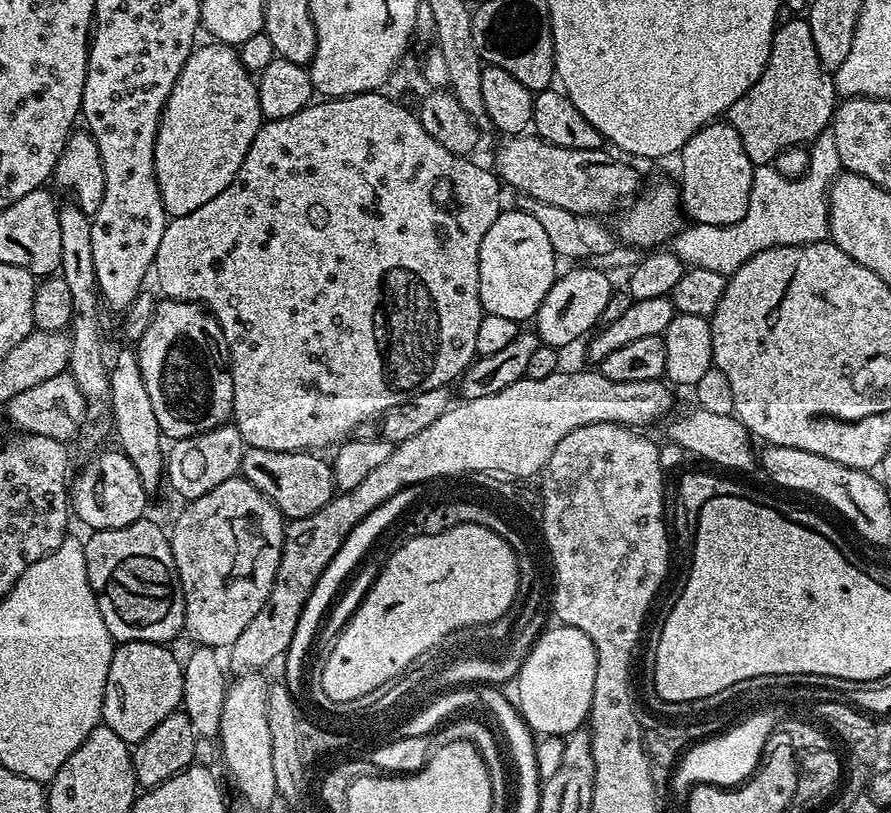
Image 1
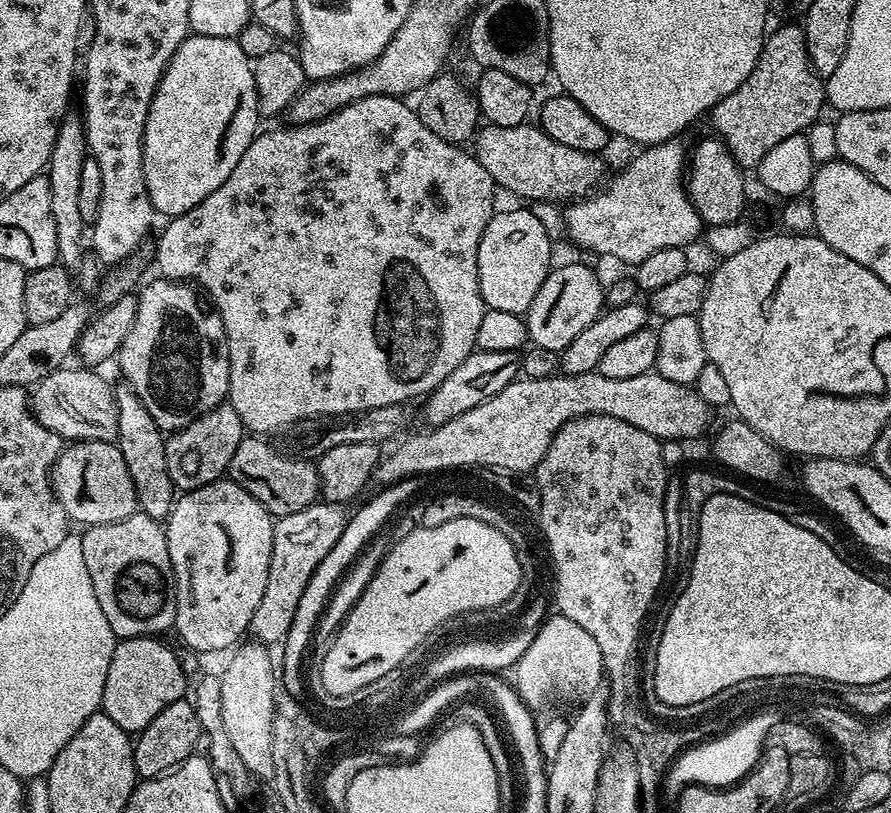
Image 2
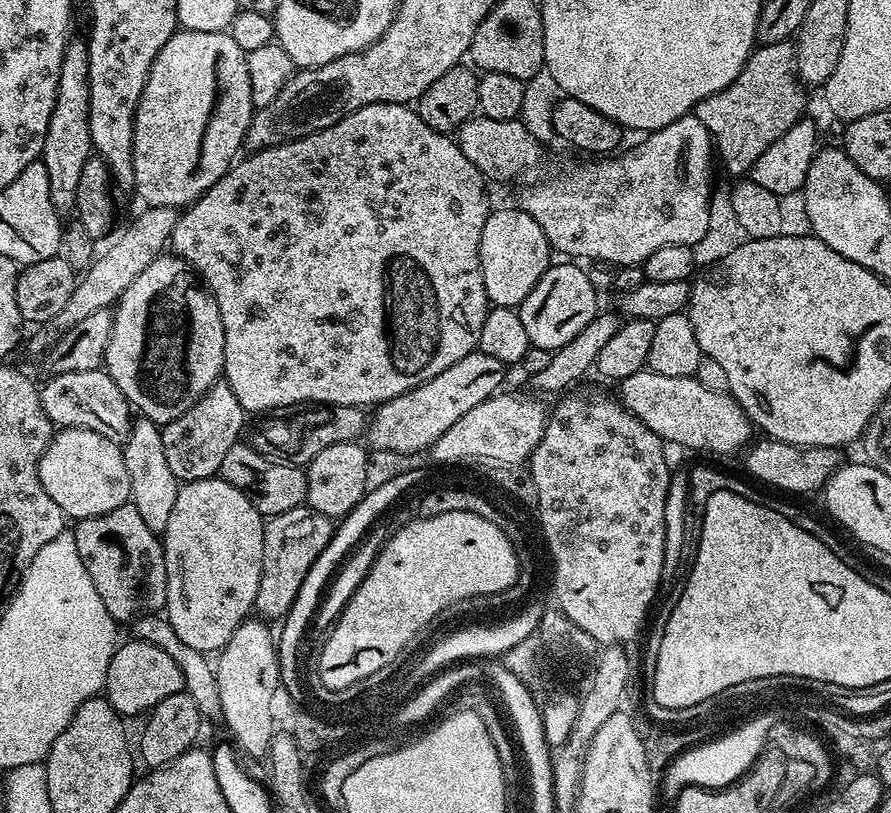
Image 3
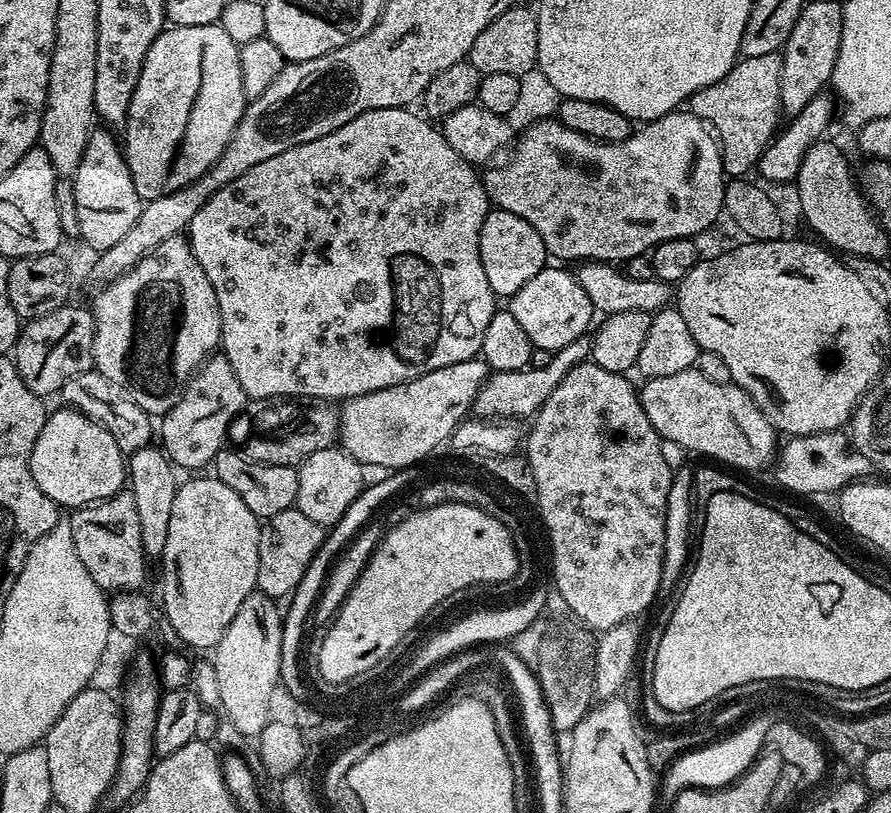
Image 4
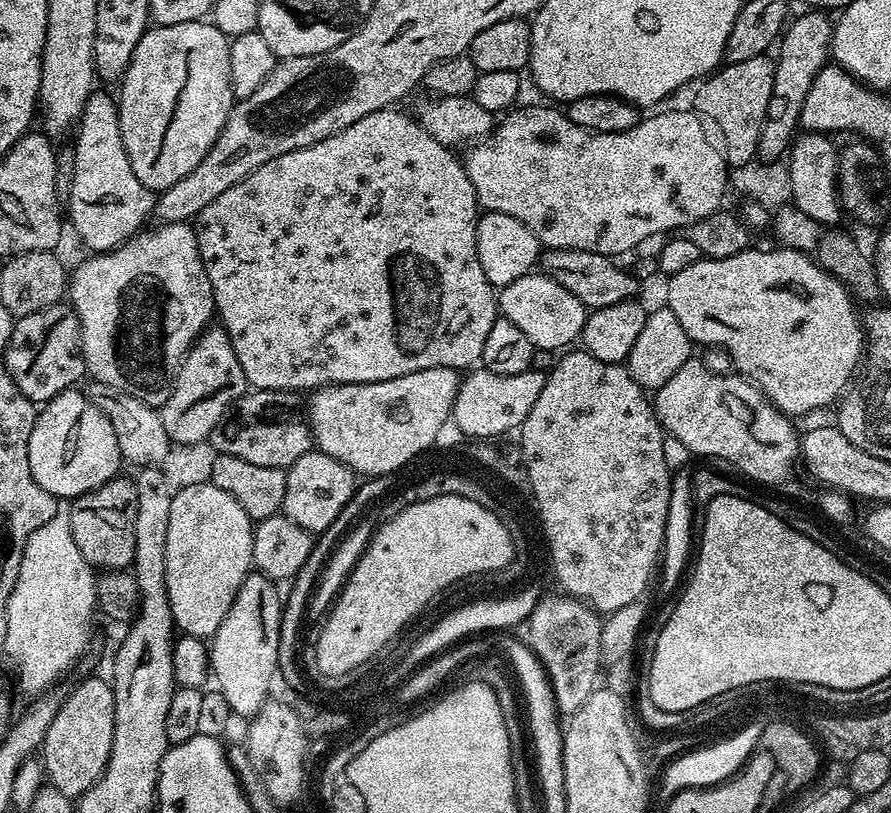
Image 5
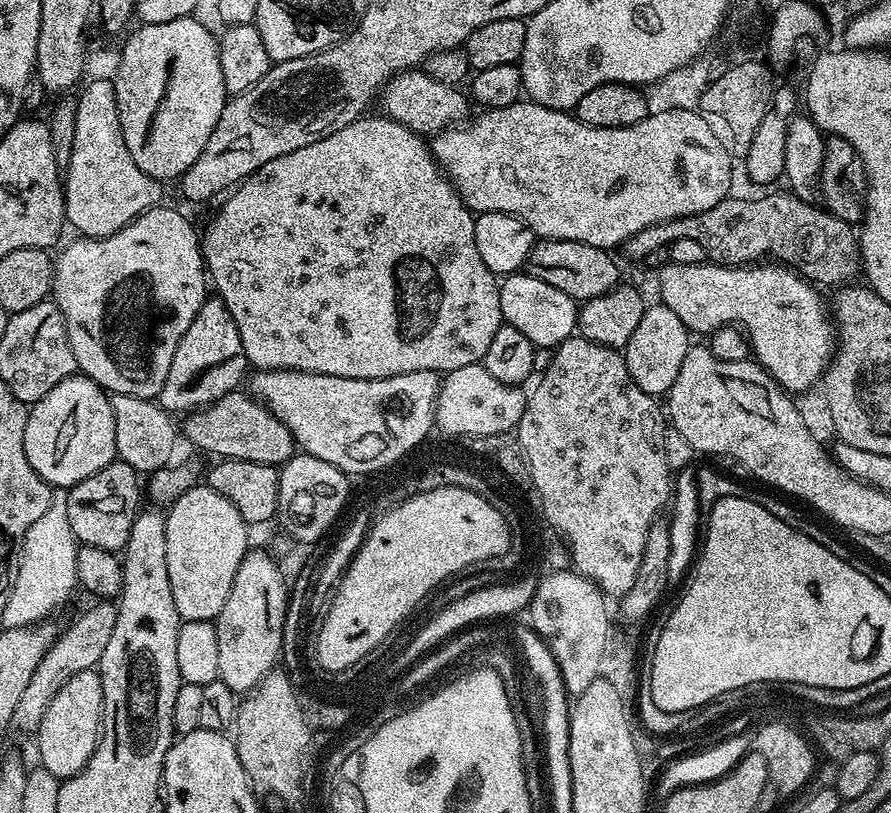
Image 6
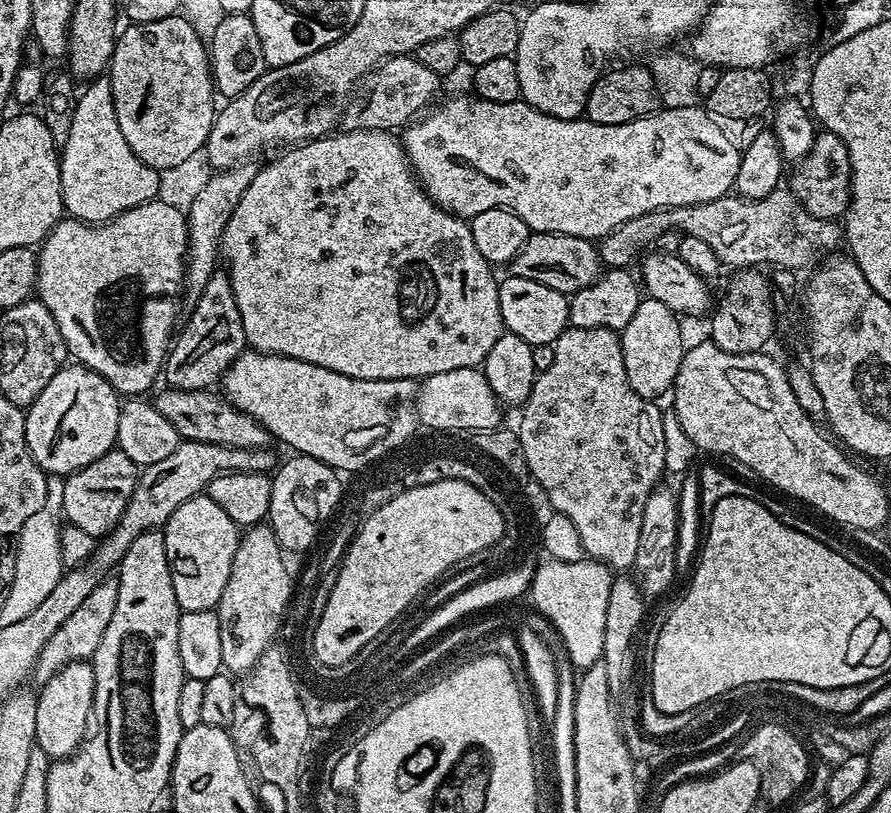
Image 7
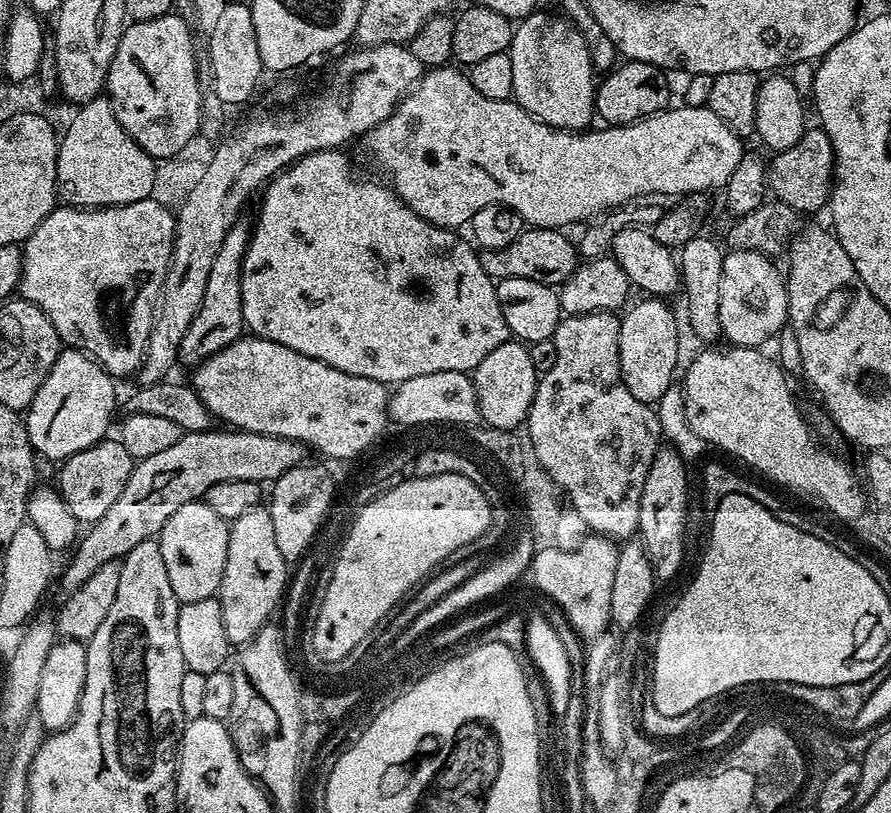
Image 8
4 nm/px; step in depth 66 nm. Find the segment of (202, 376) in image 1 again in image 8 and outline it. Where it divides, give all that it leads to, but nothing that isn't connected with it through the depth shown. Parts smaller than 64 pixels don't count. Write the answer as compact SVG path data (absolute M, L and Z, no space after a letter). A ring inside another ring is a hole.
M151 198L130 202L129 204L117 204L115 208L94 208L89 210L75 206L57 206L52 209L50 215L42 220L34 230L34 234L30 234L22 245L19 299L29 300L31 304L38 306L42 310L42 314L46 314L46 318L50 318L54 330L58 330L61 341L67 347L74 348L78 352L87 352L93 360L97 360L105 368L109 376L121 378L120 376L128 376L131 372L133 375L139 371L139 366L143 363L147 351L148 338L154 319L154 305L157 303L164 287L164 279L170 266L172 243L175 237L176 218L173 209L166 205L160 205Z

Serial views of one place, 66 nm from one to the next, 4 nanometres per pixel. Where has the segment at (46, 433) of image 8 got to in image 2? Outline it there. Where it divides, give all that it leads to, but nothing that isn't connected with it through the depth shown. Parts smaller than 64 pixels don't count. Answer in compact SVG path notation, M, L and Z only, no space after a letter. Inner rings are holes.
M107 440L69 443L52 468L52 488L69 521L76 523L77 520L80 526L118 522L130 518L130 514L138 510L134 482L130 470L126 470L126 458L122 458L122 450L115 443Z

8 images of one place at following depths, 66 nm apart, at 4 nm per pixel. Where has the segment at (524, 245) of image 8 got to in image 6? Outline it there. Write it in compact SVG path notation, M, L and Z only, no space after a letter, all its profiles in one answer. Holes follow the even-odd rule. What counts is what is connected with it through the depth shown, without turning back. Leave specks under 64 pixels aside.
M537 239L528 255L526 271L529 276L562 290L562 294L570 294L572 300L583 302L598 298L621 283L620 268L608 256L611 255L605 249L586 246L586 242Z

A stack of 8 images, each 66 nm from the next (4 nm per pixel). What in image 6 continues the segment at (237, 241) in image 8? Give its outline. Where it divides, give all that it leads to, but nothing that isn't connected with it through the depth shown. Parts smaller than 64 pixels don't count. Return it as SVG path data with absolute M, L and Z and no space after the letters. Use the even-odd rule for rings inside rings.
M218 298L205 300L202 310L190 322L190 330L182 334L182 342L178 342L178 350L174 350L174 362L170 362L170 374L166 374L166 382L158 397L161 408L169 414L192 414L202 408L207 408L218 398L237 391L244 380L244 371L249 371L250 365L246 358L246 350L242 350L242 337L238 334L238 326L234 326L234 318L230 318L230 310Z

